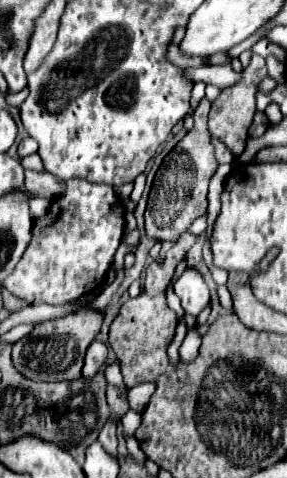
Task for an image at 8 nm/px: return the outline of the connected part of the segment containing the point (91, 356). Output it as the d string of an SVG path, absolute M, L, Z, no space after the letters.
M93 341L87 349L85 355L85 365L83 365L83 377L89 379L93 377L107 361L107 345L103 345L101 341Z

